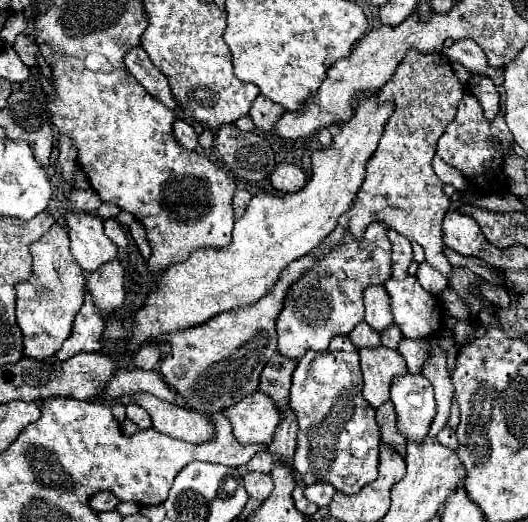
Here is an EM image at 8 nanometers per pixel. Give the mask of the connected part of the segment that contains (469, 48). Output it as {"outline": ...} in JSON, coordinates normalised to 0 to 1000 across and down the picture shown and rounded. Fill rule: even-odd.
{"outline":[[[888,73],[866,77],[858,88],[841,90],[837,102],[850,115],[877,123],[896,142],[922,142],[930,153],[938,153],[941,172],[945,172],[945,180],[953,188],[953,180],[956,180],[956,172],[953,172],[953,134],[926,126],[919,100],[896,77],[888,77]]]}

